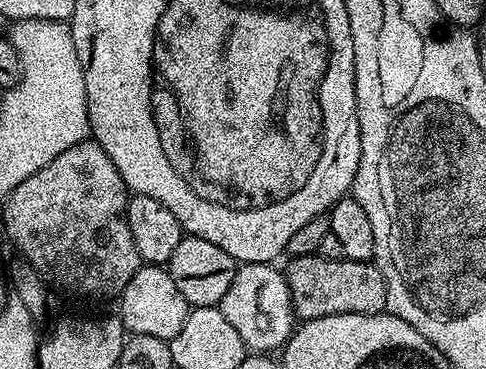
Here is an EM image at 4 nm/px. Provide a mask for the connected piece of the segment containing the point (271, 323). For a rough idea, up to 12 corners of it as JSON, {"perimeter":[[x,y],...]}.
{"perimeter":[[245,263],[217,304],[251,353],[297,327],[287,276]]}

